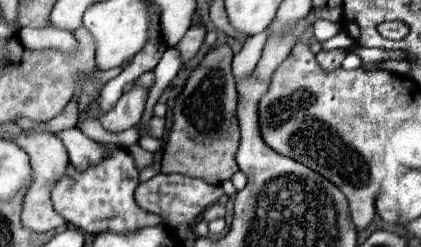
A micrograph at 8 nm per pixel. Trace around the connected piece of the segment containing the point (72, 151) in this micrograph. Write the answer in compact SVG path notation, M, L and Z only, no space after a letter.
M64 129L64 131L56 131L54 133L56 137L62 139L64 147L68 149L68 155L70 155L70 161L80 167L80 169L86 169L88 165L92 163L98 163L102 157L104 157L104 149L88 139L80 129Z

